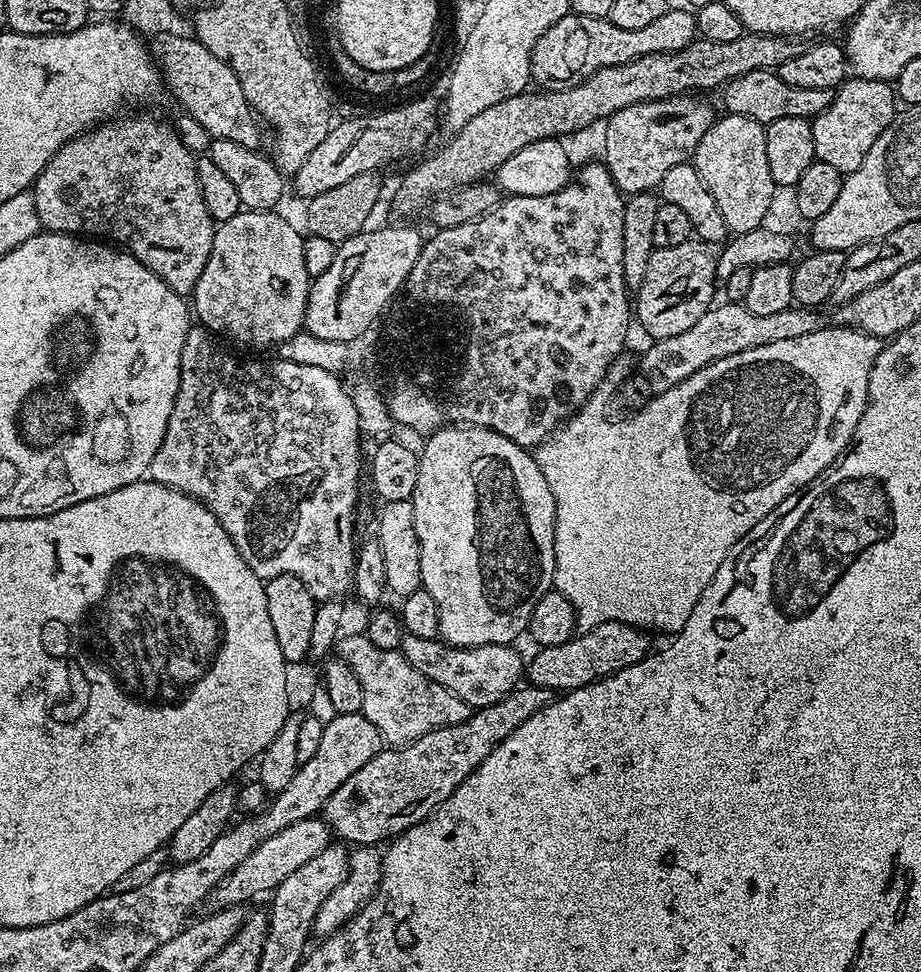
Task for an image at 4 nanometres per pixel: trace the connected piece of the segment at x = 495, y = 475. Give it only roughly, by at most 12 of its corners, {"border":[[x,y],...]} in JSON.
{"border":[[452,422],[414,530],[439,639],[511,645],[553,591],[529,449]]}

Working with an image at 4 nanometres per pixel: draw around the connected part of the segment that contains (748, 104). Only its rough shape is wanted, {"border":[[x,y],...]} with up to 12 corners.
{"border":[[773,70],[723,85],[725,113],[767,125],[822,114],[831,88]]}

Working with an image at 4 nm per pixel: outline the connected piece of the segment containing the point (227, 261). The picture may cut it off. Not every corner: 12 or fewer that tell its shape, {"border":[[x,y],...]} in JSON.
{"border":[[279,211],[216,224],[190,294],[248,348],[304,327],[305,237]]}

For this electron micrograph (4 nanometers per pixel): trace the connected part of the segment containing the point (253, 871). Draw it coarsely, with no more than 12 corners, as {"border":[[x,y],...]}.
{"border":[[323,819],[262,841],[206,897],[212,910],[275,892],[322,854]]}

